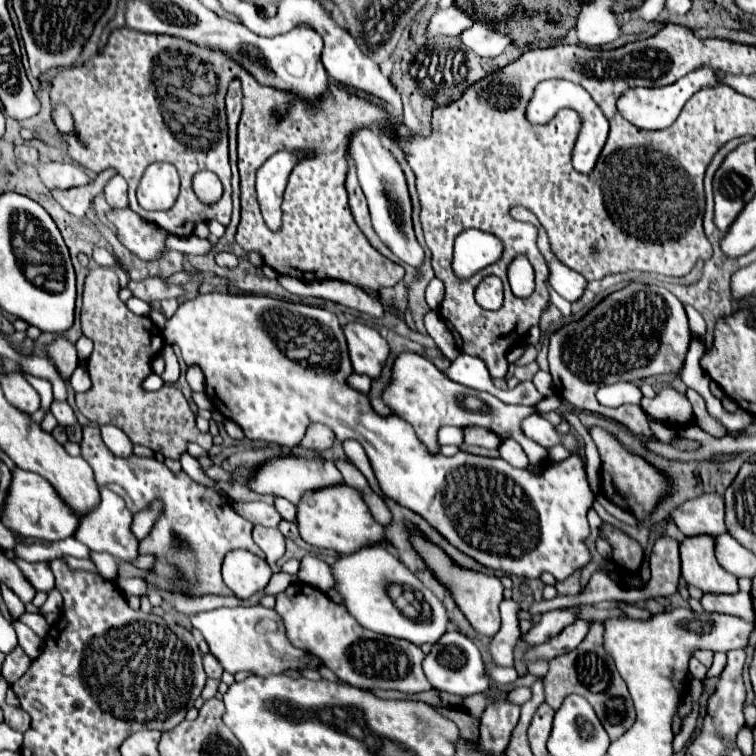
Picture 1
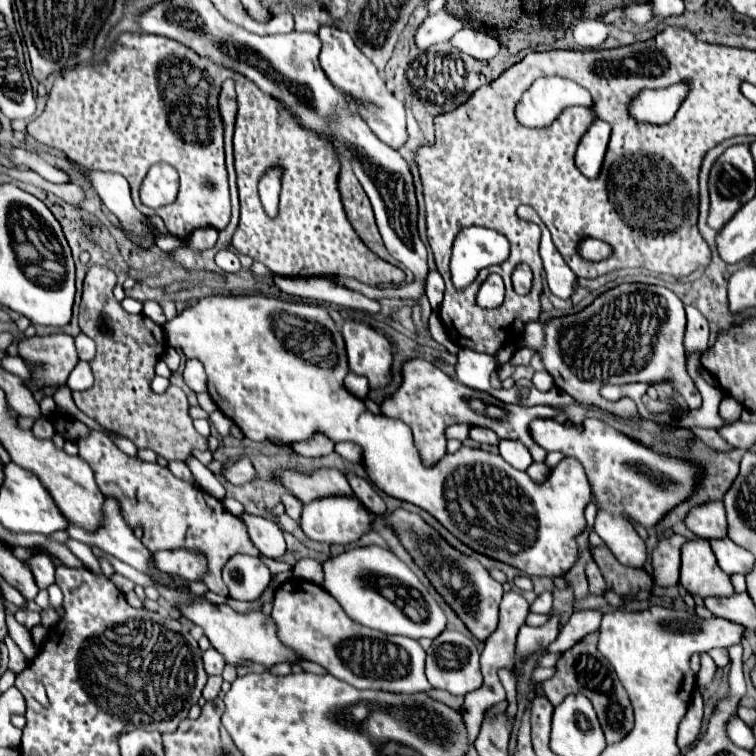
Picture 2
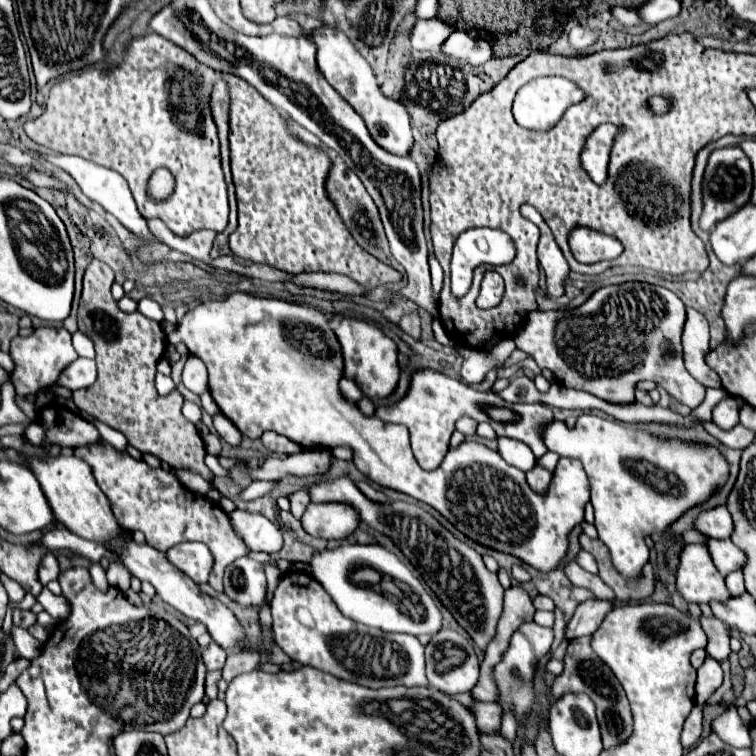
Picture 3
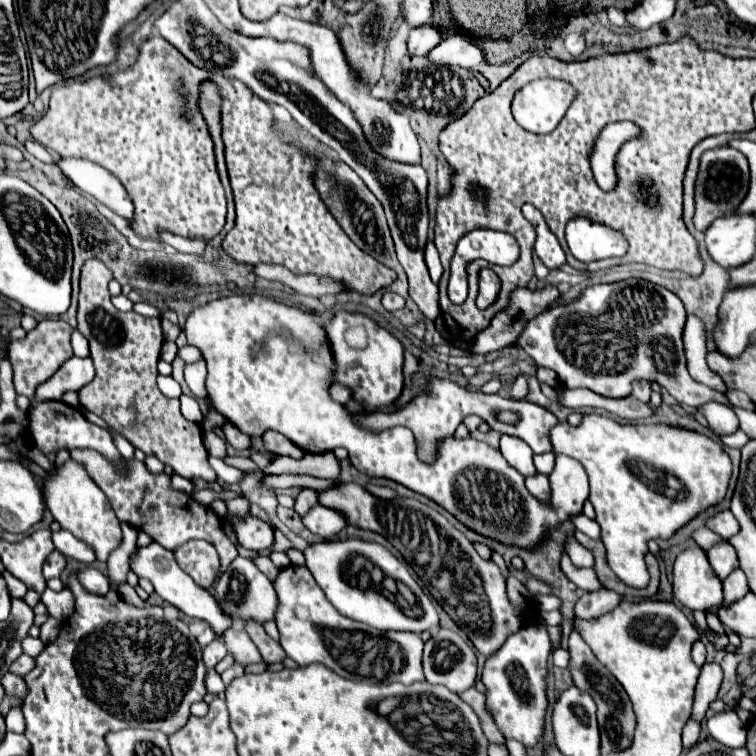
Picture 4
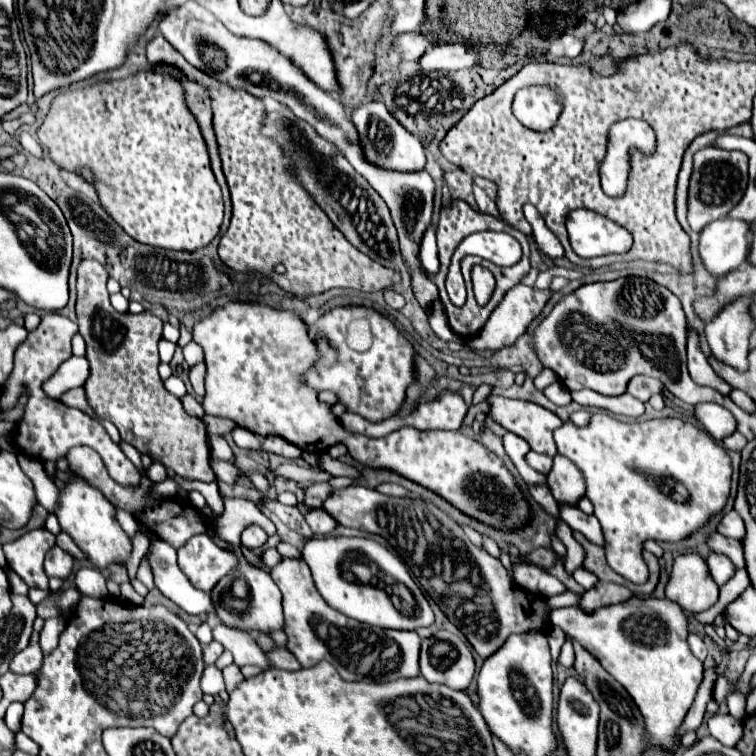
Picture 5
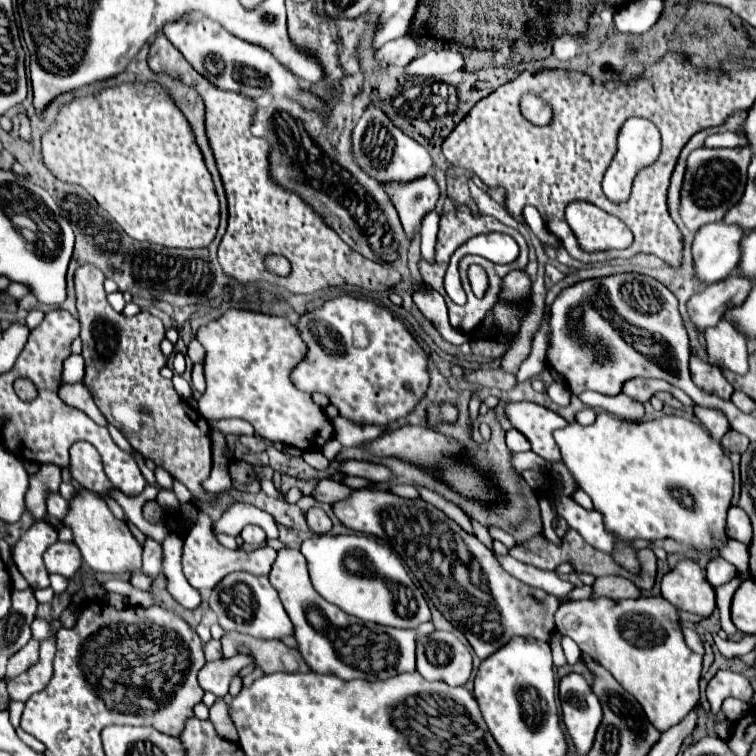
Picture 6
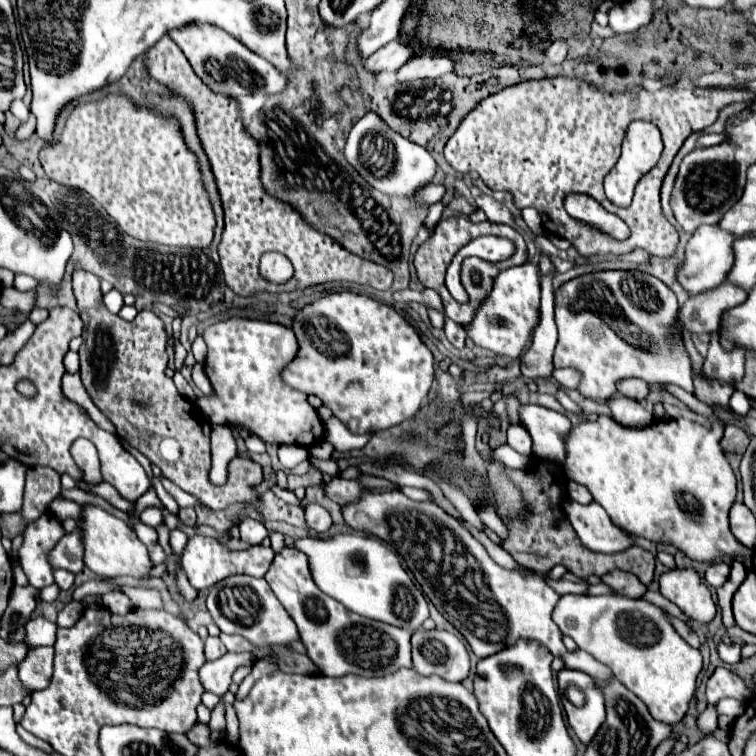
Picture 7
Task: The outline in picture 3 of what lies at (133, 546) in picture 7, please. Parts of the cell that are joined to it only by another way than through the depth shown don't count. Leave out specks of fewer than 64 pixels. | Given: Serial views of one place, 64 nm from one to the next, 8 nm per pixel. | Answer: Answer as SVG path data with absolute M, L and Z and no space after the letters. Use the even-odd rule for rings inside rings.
M28 456L28 462L30 462L30 470L34 472L34 476L38 478L38 482L42 486L44 496L48 498L48 504L52 506L54 518L64 528L68 528L72 534L76 534L80 538L88 538L88 540L108 548L110 540L116 536L116 532L120 532L120 526L116 524L110 502L104 496L104 492L98 488L96 480L90 472L90 466L74 456L56 456L56 458L46 456L46 460Z

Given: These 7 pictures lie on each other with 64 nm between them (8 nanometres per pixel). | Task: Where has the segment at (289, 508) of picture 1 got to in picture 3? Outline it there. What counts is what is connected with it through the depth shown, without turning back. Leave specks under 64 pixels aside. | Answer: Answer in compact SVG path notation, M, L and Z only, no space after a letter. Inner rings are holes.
M302 488L302 490L294 492L294 494L290 494L290 504L292 504L292 508L290 508L292 514L294 514L296 518L302 518L306 506L310 504L310 496L308 496L308 492Z

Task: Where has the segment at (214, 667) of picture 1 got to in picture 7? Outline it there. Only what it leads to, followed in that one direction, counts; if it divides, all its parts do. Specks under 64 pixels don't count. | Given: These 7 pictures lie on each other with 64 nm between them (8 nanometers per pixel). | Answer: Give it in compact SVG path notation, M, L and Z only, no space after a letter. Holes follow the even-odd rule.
M208 636L204 640L204 654L206 654L206 660L216 660L226 654L226 648L218 636Z

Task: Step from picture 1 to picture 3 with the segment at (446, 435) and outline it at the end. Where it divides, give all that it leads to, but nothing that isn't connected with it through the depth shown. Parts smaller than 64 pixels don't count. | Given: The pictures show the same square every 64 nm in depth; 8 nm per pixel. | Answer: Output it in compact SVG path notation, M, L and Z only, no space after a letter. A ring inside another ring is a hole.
M464 416L464 418L460 418L460 420L456 422L456 430L460 430L466 438L474 436L476 426L478 426L478 422L476 422L476 420L472 420L472 418L468 418L468 416Z

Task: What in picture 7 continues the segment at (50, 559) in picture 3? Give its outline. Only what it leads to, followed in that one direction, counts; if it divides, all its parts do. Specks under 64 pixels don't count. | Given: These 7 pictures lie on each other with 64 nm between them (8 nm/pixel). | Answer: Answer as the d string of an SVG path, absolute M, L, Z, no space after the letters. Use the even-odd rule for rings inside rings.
M80 526L58 540L50 552L50 564L54 568L66 568L70 572L80 572L84 568L84 538Z

